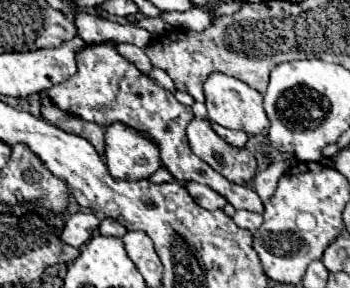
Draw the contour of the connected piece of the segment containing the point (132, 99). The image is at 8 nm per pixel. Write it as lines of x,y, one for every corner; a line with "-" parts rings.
113,41
85,47
83,51
79,51
79,55
75,55
75,61
77,61
77,73
71,79
57,83
55,87
49,87
45,91
47,97
61,111
67,111
85,121
99,123
101,127
107,127
111,123
123,123
123,125
139,131
141,135
145,135
159,147
161,163
175,177
175,181
203,183
203,185
211,187
213,191
217,191
219,195
223,195
227,199
227,203
231,203
235,209
247,209
247,211
255,211
255,213
263,211
263,203
251,187
235,185
235,183
227,181
221,173
213,171
205,161
201,161
191,151
191,147
187,143
187,135
185,135
185,127
193,119
191,109
181,105
175,99
175,95
171,95
169,91
155,85
133,63
123,59
117,53
117,47

